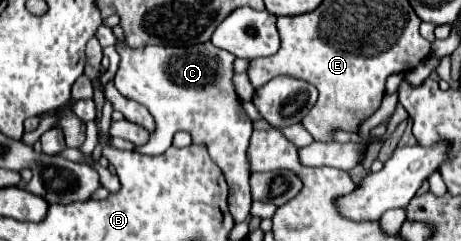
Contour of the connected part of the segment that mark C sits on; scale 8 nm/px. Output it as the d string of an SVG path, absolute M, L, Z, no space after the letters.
M121 25L111 27L119 45L121 55L119 69L115 73L117 91L149 109L157 123L151 141L135 151L145 155L163 155L171 147L173 135L177 131L187 131L195 145L205 145L211 159L223 171L229 186L228 206L235 223L243 223L249 217L252 198L250 192L250 171L247 167L247 147L253 133L253 121L243 111L243 101L239 99L233 85L233 53L215 47L211 41L197 43L191 47L143 47L131 49L125 41Z

